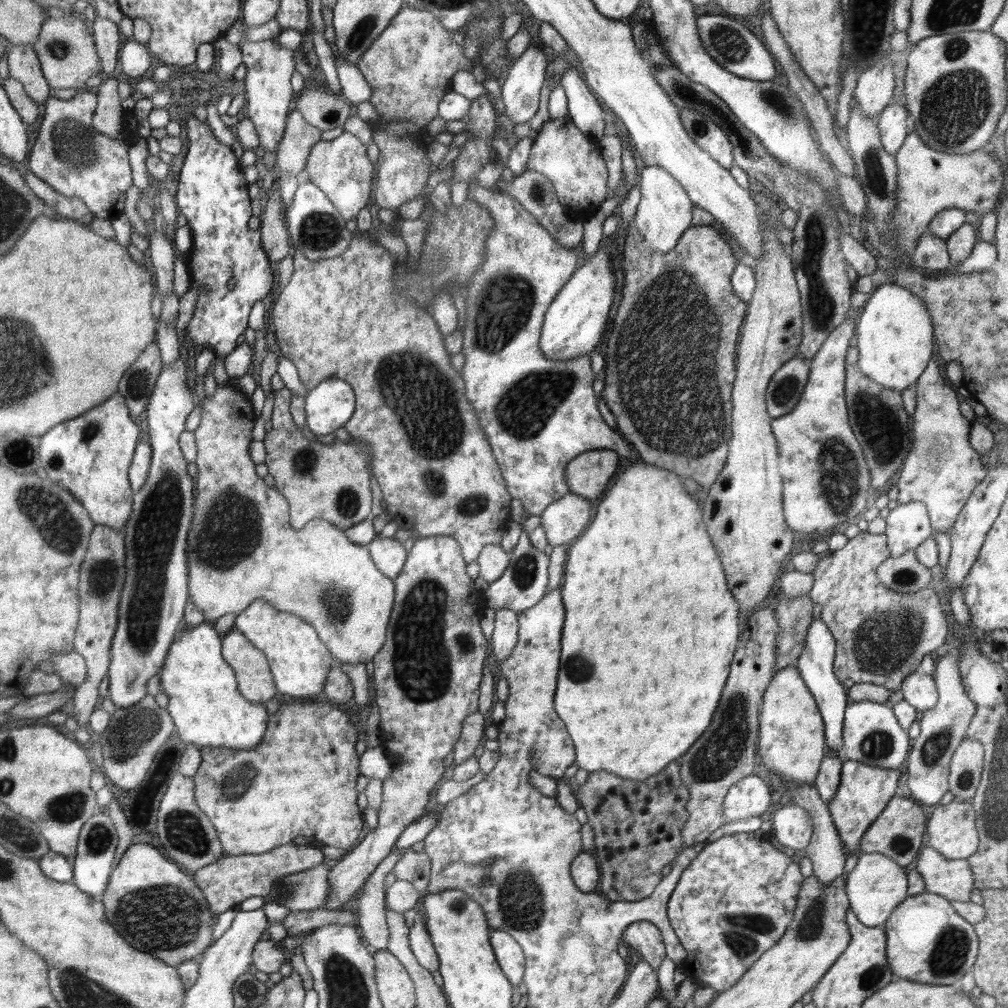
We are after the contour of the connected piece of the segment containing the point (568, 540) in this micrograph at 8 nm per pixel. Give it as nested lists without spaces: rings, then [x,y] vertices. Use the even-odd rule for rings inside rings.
[[[573,492],[551,502],[541,514],[548,544],[570,546],[590,522],[592,505],[594,502]]]

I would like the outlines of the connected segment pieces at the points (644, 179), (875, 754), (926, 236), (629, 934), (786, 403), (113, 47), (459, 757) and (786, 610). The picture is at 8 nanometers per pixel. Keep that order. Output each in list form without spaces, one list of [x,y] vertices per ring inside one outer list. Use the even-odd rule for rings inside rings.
[[[646,165],[641,170],[641,180],[638,183],[641,199],[634,217],[635,227],[643,234],[643,240],[659,253],[670,252],[682,233],[692,226],[693,202],[682,185],[666,169],[658,165]]]
[[[862,701],[847,705],[843,720],[842,755],[845,759],[878,768],[899,769],[908,758],[912,739],[900,726],[891,706],[878,702]]]
[[[930,232],[924,233],[918,239],[911,264],[922,272],[927,269],[949,268],[951,262],[947,242]]]
[[[637,921],[630,923],[623,933],[628,944],[636,948],[641,958],[657,973],[666,955],[661,930],[648,921]]]
[[[798,357],[788,360],[772,375],[765,399],[772,419],[788,414],[800,400],[809,377],[809,366]]]
[[[97,15],[93,20],[91,33],[101,62],[102,71],[106,73],[114,72],[114,69],[119,66],[119,26],[109,19]]]
[[[479,711],[463,720],[460,738],[453,748],[454,766],[462,764],[467,758],[479,753],[480,740],[484,738],[484,728],[486,728],[486,718]]]
[[[808,593],[794,598],[779,594],[778,599],[780,601],[774,609],[779,626],[775,644],[775,672],[787,666],[796,666],[814,610],[814,602]]]

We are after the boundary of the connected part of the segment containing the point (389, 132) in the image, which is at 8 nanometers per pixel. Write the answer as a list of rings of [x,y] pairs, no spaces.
[[[404,5],[380,36],[362,54],[357,64],[358,70],[364,75],[371,88],[368,102],[376,108],[379,116],[372,126],[373,142],[380,150],[378,161],[373,163],[376,168],[376,183],[372,196],[381,208],[397,212],[394,225],[388,226],[388,230],[394,235],[399,235],[399,226],[404,220],[399,214],[399,206],[422,194],[432,173],[430,169],[432,162],[427,157],[427,147],[423,141],[423,136],[427,134],[426,126],[438,116],[439,104],[444,94],[451,90],[452,76],[461,70],[472,72],[471,59],[465,56],[462,47],[452,40],[452,36],[453,32],[442,26],[431,12]]]

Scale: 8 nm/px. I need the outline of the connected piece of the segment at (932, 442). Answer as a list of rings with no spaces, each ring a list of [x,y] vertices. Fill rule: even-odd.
[[[933,356],[926,365],[924,373],[918,377],[916,386],[916,394],[913,395],[916,408],[915,413],[910,417],[914,419],[911,434],[913,447],[901,466],[900,478],[896,482],[896,487],[899,490],[897,502],[900,504],[912,501],[922,502],[926,505],[933,530],[947,533],[954,526],[967,498],[987,475],[990,468],[987,465],[982,465],[981,454],[970,446],[971,421],[968,421],[960,413],[958,408],[961,397],[956,388],[942,377],[940,366],[933,360]]]

